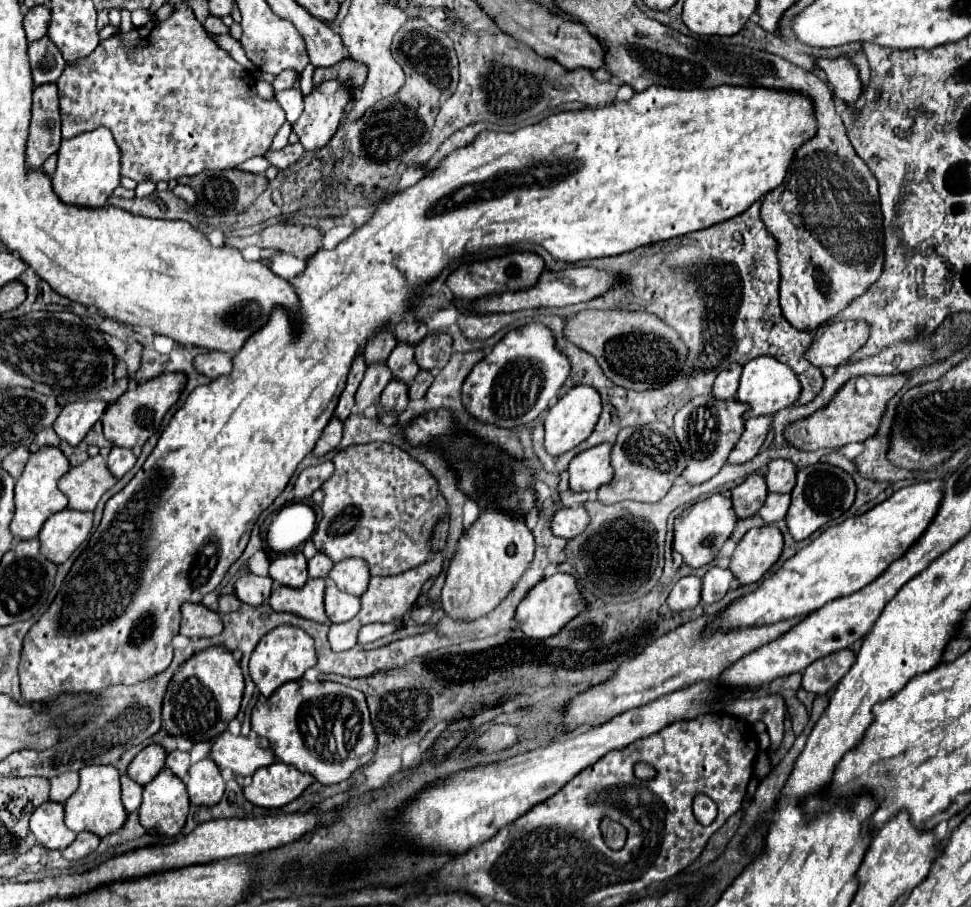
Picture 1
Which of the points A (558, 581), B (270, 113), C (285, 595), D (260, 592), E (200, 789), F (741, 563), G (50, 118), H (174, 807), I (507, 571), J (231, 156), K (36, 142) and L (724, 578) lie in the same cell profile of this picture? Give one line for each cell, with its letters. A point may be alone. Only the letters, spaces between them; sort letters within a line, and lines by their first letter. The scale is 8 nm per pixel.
A
B J
C
D
E
F
G K
H
I
L

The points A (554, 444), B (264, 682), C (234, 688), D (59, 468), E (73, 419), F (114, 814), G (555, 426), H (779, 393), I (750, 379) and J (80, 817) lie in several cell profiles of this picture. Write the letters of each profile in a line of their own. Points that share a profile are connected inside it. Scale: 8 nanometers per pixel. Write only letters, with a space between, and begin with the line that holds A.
A G
B
C
D
E
F J
H I

